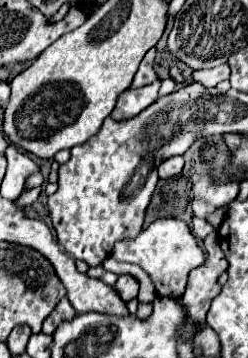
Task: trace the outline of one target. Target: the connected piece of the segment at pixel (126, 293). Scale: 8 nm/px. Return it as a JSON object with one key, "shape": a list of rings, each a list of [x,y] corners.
{"shape":[[[118,275],[116,281],[116,291],[122,295],[122,299],[134,299],[138,295],[138,279],[132,275]]]}

